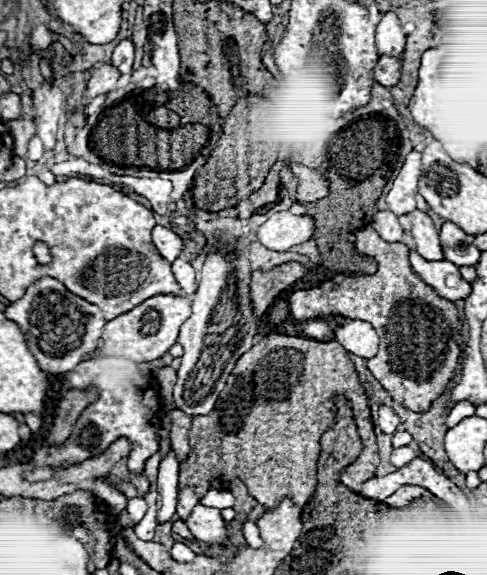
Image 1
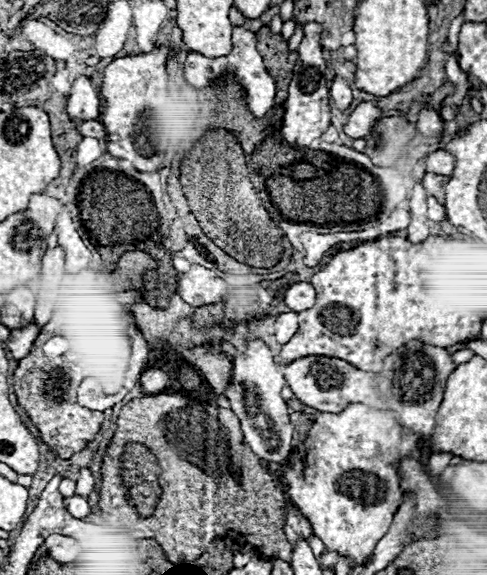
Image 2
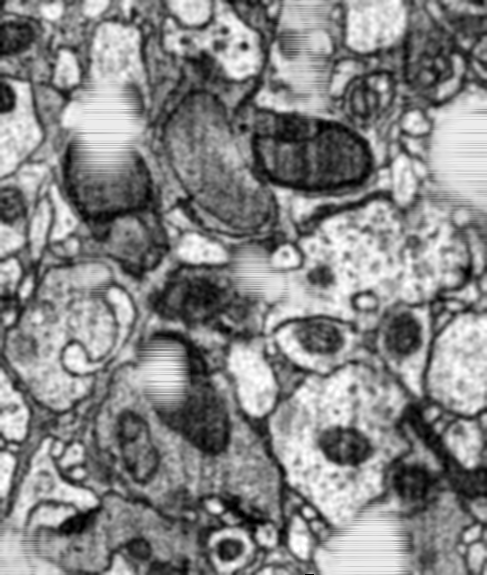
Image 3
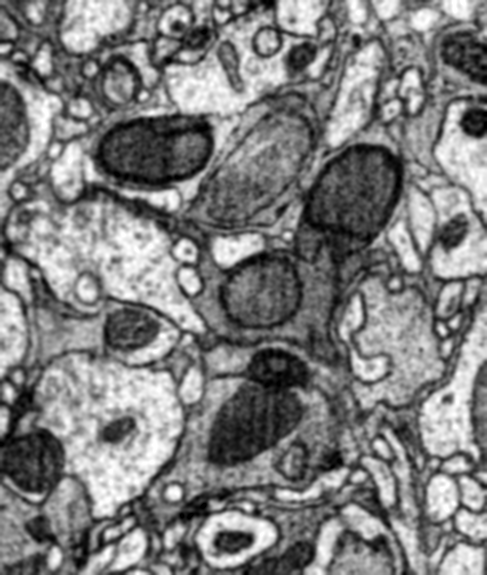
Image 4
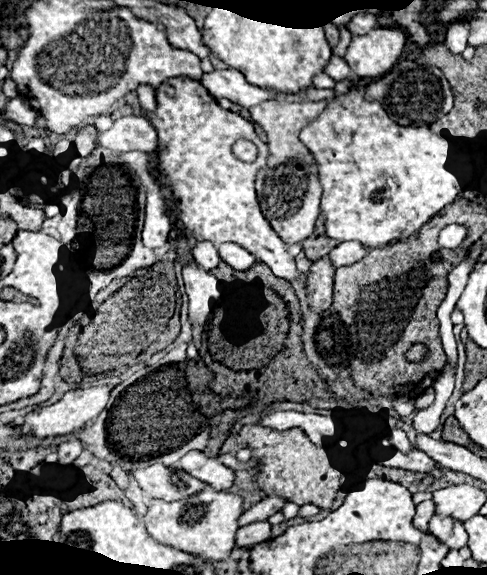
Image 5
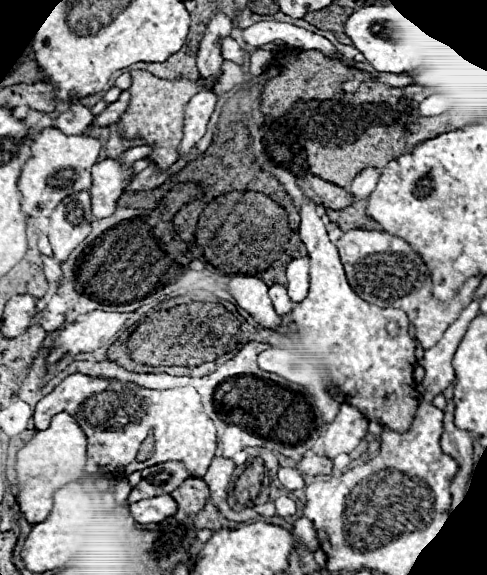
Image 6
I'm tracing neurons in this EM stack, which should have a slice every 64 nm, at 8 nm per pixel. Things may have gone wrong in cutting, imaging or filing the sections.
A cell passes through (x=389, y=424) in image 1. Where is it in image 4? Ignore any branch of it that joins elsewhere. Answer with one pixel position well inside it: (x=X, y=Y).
(x=379, y=471)

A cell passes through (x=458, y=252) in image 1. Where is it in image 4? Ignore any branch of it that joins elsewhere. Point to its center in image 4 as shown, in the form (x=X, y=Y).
(x=450, y=301)

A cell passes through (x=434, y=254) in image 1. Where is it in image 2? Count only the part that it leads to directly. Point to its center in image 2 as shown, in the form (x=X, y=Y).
(x=51, y=265)

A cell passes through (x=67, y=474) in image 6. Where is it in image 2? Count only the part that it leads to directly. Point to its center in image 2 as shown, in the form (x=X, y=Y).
(x=204, y=1)

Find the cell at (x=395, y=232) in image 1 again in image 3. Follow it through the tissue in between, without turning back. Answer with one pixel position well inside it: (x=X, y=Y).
(x=72, y=247)

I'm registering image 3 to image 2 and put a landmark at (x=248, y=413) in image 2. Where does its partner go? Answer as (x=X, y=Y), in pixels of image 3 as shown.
(x=235, y=374)

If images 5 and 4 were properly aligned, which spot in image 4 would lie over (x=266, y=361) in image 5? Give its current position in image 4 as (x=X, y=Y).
(x=294, y=312)

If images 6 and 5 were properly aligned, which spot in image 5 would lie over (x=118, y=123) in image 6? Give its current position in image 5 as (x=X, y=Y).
(x=275, y=490)

